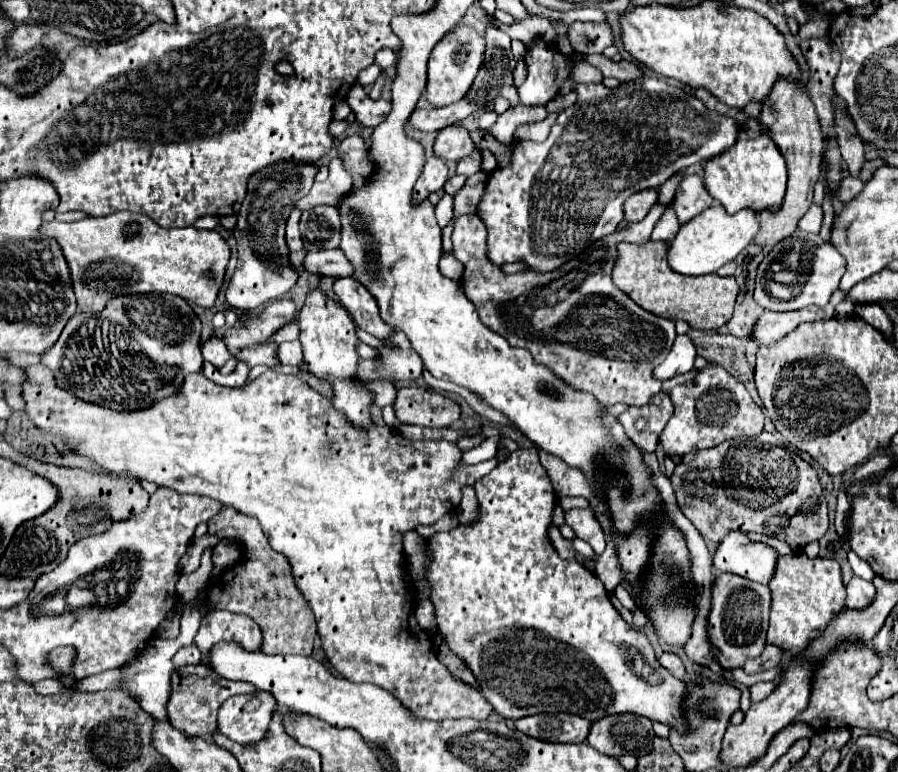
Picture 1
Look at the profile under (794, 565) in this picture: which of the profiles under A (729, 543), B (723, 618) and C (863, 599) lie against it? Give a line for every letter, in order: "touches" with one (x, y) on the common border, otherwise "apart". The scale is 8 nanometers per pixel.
A: touches (774, 571)
B: touches (769, 612)
C: touches (845, 598)

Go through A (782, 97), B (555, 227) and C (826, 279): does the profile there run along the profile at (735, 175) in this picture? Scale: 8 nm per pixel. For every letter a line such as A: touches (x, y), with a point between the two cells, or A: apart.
A: touches (787, 174)
B: touches (727, 150)
C: apart

